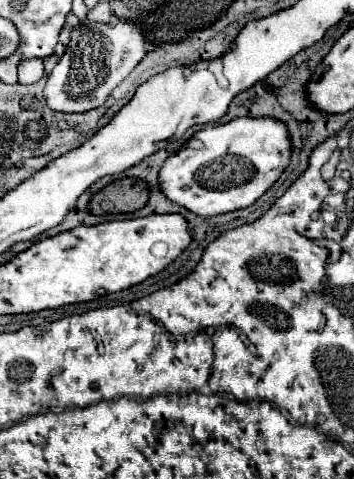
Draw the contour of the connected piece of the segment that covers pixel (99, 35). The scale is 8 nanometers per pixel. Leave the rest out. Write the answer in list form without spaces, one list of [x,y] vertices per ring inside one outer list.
[[[123,18],[117,20],[117,24],[81,20],[81,24],[75,26],[71,32],[67,52],[63,52],[57,66],[53,68],[53,72],[47,78],[47,86],[45,86],[47,106],[57,112],[87,112],[87,110],[99,108],[101,104],[105,104],[105,100],[113,92],[113,88],[119,86],[123,82],[123,78],[127,78],[145,56],[147,56],[147,38],[137,22],[123,20]]]

